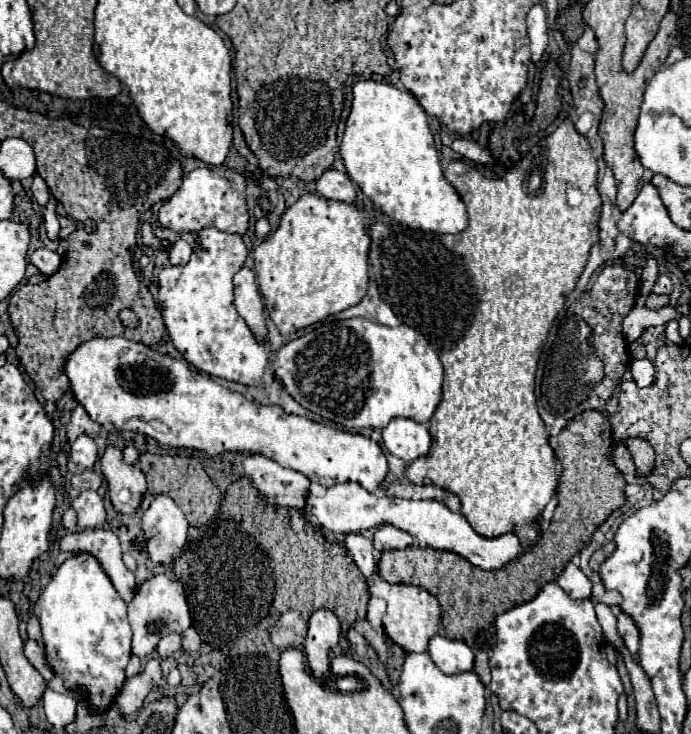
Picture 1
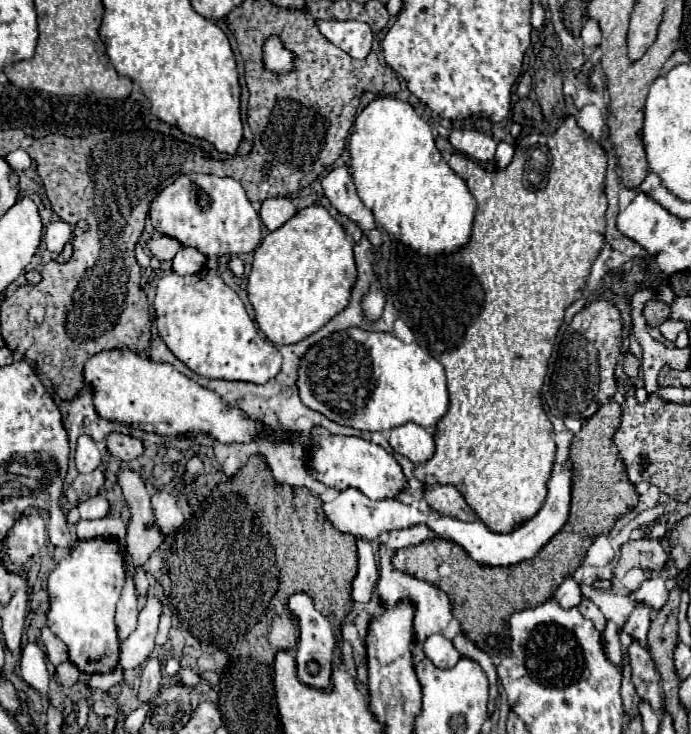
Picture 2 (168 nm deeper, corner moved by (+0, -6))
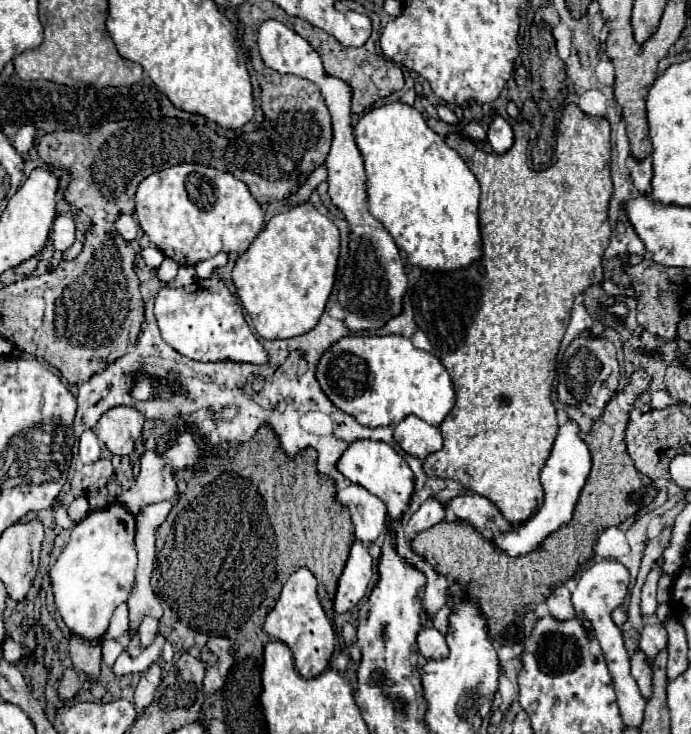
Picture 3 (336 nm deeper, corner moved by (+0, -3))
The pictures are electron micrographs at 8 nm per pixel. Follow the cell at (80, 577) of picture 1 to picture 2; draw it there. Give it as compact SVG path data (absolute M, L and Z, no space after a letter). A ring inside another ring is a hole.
M77 540L69 554L57 564L57 568L49 576L49 610L47 610L47 626L55 636L67 646L69 660L79 664L81 672L85 674L109 674L119 664L119 636L115 624L115 604L121 594L125 578L123 554L117 542L109 540Z

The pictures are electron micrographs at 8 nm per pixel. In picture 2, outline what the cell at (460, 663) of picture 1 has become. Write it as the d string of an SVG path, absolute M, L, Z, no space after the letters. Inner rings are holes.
M433 634L423 644L425 656L437 666L437 668L453 668L463 654L453 646L451 640L447 640L443 634Z

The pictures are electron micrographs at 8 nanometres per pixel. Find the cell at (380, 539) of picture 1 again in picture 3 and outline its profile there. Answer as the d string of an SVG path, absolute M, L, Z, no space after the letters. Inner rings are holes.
M429 497L417 511L415 515L409 519L407 527L405 527L405 533L407 537L415 537L417 533L441 523L445 519L445 505L435 499L435 497Z

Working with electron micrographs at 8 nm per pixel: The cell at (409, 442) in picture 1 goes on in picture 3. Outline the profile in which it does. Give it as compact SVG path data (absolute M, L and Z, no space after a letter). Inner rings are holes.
M409 415L395 425L397 445L413 457L425 459L443 447L443 437L435 425L425 423L417 415Z

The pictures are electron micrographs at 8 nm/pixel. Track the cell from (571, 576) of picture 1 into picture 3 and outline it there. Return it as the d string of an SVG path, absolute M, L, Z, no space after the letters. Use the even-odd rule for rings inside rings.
M565 585L557 587L551 593L551 597L547 599L547 605L549 605L551 617L555 617L557 621L567 621L567 619L575 617L575 611L573 611L573 605L571 605L571 593Z

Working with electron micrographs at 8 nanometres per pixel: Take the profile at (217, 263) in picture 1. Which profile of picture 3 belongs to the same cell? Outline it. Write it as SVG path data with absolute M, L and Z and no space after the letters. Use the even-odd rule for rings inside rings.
M197 279L195 283L191 283L189 287L183 287L183 289L161 287L161 291L155 297L155 317L157 317L161 337L173 349L177 349L181 355L185 355L189 359L195 359L195 361L231 359L237 363L257 363L257 365L267 361L267 351L261 347L257 337L251 333L251 329L243 317L241 305L219 279Z

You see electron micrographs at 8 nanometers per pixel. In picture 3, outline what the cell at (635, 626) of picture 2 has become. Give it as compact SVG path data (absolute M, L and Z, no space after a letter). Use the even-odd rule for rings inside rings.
M655 567L649 571L647 579L645 579L645 585L643 585L643 593L641 593L641 613L643 617L645 615L653 615L655 609L657 609L657 599L655 599L655 591L657 591L657 581L659 577L663 575L661 567Z

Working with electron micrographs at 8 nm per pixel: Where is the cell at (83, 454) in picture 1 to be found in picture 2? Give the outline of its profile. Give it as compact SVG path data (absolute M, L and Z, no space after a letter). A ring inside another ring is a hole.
M79 436L77 452L75 452L75 466L81 474L93 472L101 464L101 452L97 444L89 436Z

